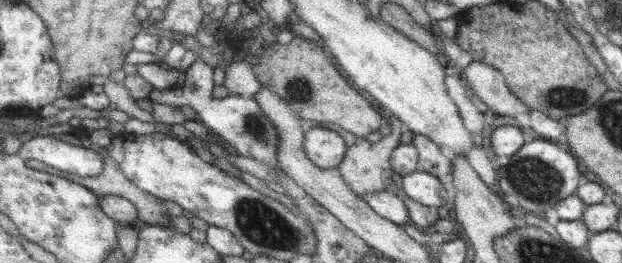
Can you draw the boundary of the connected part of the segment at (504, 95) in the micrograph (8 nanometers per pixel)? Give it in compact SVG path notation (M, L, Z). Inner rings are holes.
M474 60L464 69L463 75L471 83L476 99L484 107L491 108L497 114L512 117L532 112L532 108L514 94L507 76L495 65Z

